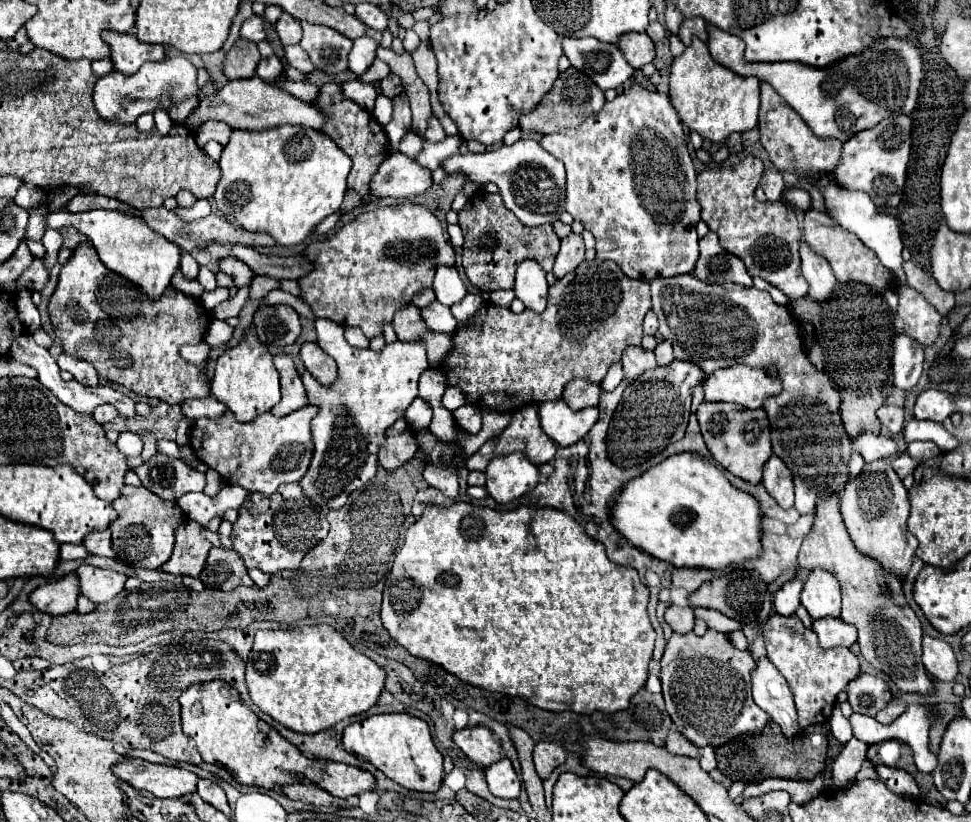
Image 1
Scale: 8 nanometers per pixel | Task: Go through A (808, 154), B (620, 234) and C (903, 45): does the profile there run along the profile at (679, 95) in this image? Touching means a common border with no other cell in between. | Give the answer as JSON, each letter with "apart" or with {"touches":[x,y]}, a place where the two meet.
{"A":{"touches":[759,103]},"B":{"touches":[674,110]},"C":{"touches":[729,68]}}

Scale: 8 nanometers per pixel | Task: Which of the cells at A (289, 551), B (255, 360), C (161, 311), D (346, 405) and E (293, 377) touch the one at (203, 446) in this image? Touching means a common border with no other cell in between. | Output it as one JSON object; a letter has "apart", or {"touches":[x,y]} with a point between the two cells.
{"A":{"touches":[276,489]},"B":{"touches":[246,421]},"C":"apart","D":{"touches":[311,438]},"E":{"touches":[288,413]}}

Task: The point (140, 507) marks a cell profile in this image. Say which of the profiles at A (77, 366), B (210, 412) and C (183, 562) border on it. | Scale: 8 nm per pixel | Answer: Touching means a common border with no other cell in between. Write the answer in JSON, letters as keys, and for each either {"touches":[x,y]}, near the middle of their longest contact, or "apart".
{"A":"apart","B":"apart","C":{"touches":[173,543]}}

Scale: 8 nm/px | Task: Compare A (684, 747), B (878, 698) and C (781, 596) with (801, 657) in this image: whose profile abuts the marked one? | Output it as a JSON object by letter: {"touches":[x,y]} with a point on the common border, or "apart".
{"A":"apart","B":{"touches":[850,680]},"C":{"touches":[783,614]}}

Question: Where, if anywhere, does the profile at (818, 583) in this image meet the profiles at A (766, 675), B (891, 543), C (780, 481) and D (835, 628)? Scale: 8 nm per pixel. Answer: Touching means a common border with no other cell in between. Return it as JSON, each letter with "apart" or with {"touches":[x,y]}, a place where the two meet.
{"A":"apart","B":"apart","C":"apart","D":{"touches":[827,616]}}

